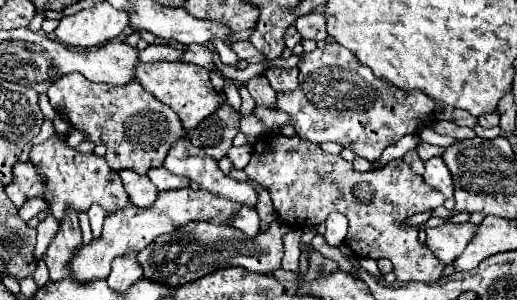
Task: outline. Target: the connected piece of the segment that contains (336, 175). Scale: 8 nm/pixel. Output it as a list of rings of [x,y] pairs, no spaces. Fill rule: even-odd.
[[[276,135],[272,139],[262,137],[258,143],[254,143],[246,173],[252,181],[268,187],[278,217],[290,227],[298,227],[302,231],[312,229],[324,223],[332,211],[344,213],[349,220],[345,243],[352,247],[354,255],[390,259],[394,265],[394,275],[400,283],[432,283],[440,279],[446,265],[440,263],[440,259],[436,259],[432,251],[426,249],[426,245],[418,243],[418,229],[406,227],[404,219],[414,213],[434,211],[436,207],[444,205],[446,197],[438,189],[426,185],[424,179],[416,175],[402,159],[390,161],[384,169],[378,171],[358,173],[354,171],[352,163],[322,151],[316,143],[302,141],[300,137],[288,139],[284,135]],[[358,183],[370,183],[376,189],[370,205],[360,203],[352,195],[352,187]]]

